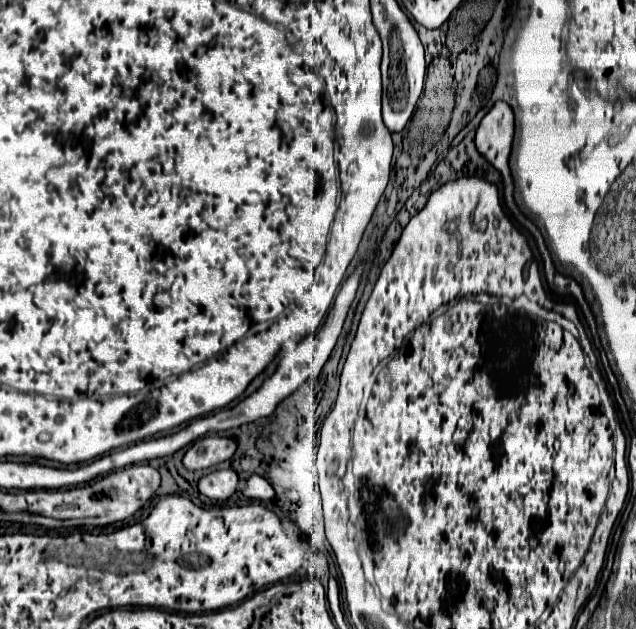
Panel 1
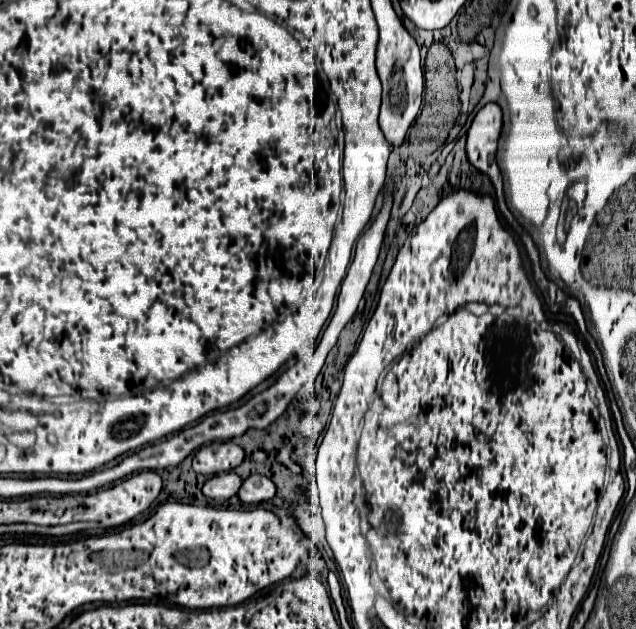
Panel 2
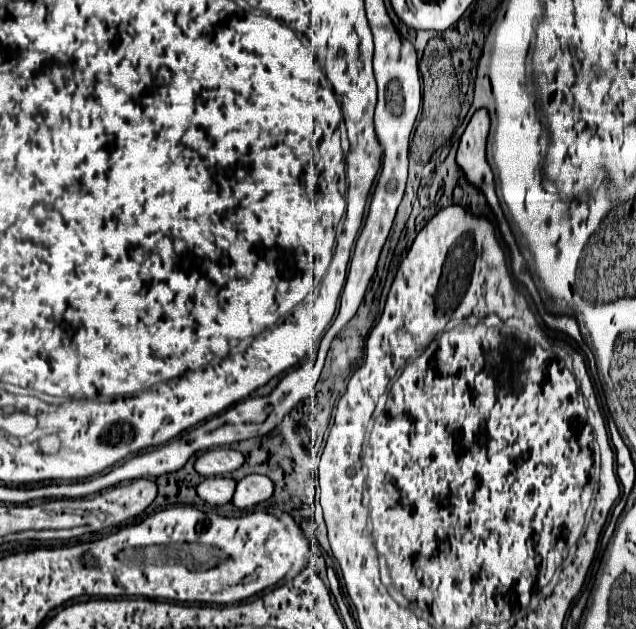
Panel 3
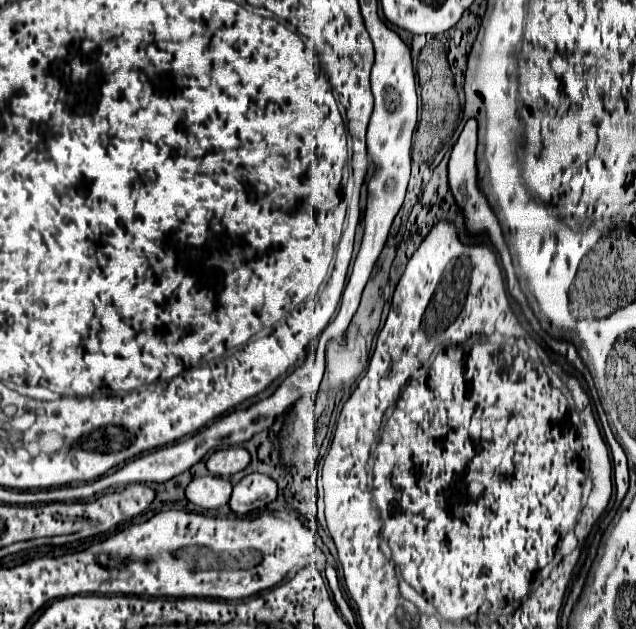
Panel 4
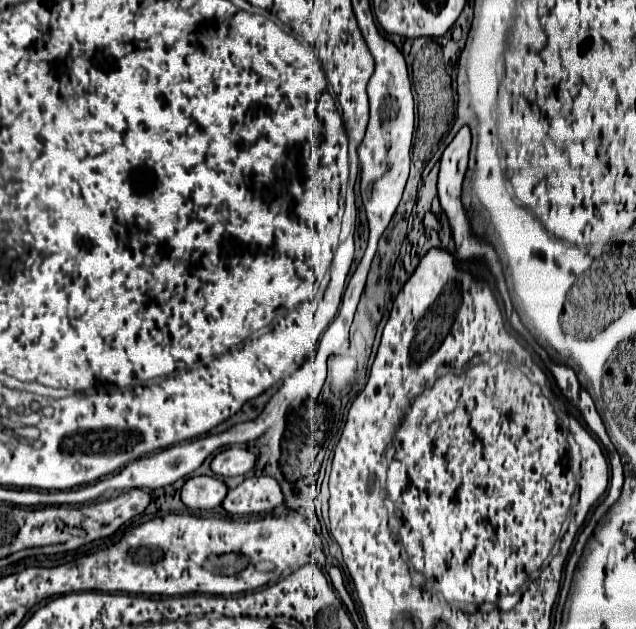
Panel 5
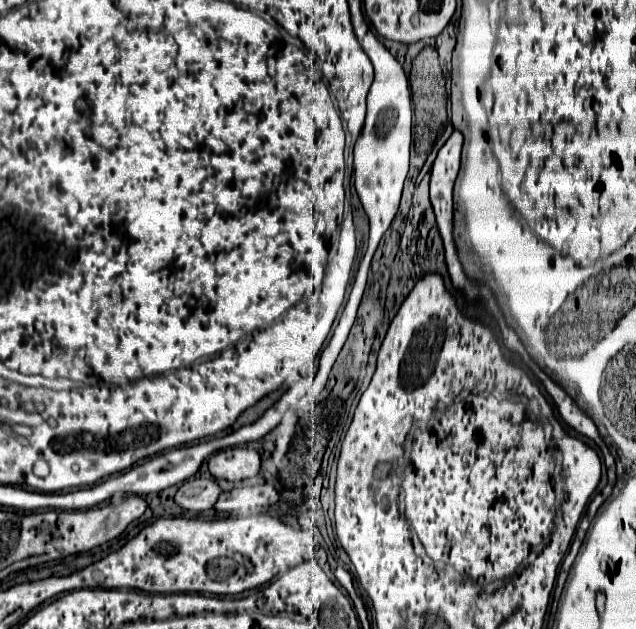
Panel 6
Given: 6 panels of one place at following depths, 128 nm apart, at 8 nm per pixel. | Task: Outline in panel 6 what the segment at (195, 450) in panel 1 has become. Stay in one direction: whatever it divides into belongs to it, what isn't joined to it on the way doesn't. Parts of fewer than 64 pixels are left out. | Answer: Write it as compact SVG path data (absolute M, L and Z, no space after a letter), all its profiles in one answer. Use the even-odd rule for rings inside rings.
M228 448L216 452L208 460L208 466L216 480L240 482L260 472L260 454L254 448Z

